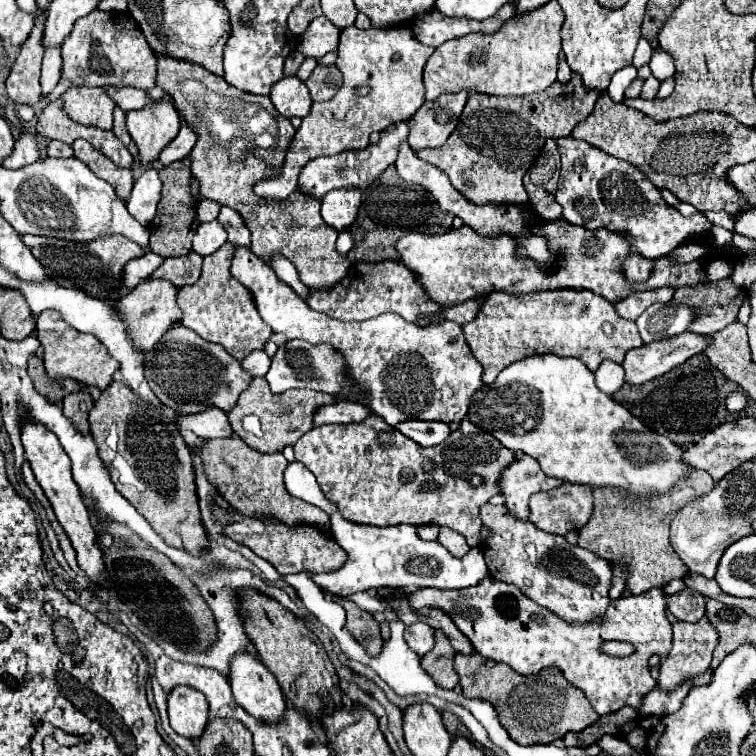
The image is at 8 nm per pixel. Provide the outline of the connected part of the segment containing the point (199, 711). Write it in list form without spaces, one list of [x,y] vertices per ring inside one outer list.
[[[176,685],[168,695],[168,715],[178,735],[198,739],[208,723],[208,701],[198,689]]]

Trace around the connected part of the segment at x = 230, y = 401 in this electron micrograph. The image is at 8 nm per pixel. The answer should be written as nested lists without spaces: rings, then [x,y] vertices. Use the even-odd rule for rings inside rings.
[[[184,325],[170,329],[158,347],[146,353],[146,379],[158,401],[178,413],[200,413],[208,407],[230,411],[240,393],[252,383],[252,375],[224,347],[196,337]]]

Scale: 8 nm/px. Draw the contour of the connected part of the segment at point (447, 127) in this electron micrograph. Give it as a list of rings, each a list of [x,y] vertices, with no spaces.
[[[444,93],[436,101],[424,103],[408,121],[408,145],[414,151],[442,147],[458,123],[466,97],[468,93]]]

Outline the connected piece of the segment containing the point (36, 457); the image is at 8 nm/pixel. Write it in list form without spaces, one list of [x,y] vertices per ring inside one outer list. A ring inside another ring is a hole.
[[[22,417],[22,425],[20,425],[20,433],[22,433],[22,445],[24,445],[24,455],[32,465],[34,477],[40,483],[40,487],[44,489],[60,525],[64,527],[64,531],[68,533],[76,555],[78,555],[78,565],[82,567],[82,571],[98,585],[104,585],[104,577],[100,571],[104,571],[104,561],[102,561],[102,551],[96,543],[96,531],[90,523],[90,513],[88,507],[84,505],[82,493],[76,485],[76,481],[72,479],[72,471],[70,471],[70,461],[68,455],[64,453],[62,445],[58,443],[58,437],[46,429],[44,425],[40,425],[38,421],[34,421],[32,417]]]

